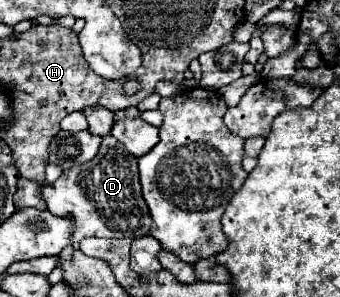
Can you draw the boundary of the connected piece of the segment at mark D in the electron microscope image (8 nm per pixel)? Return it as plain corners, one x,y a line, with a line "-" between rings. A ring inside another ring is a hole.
114,136
102,138
100,152
94,160
86,162
78,174
76,170
66,170
54,184
44,184
42,198
52,214
68,214
76,220
72,242
80,242
88,236
134,240
150,234
152,220
138,180
138,162
-
116,146
118,152
114,152

